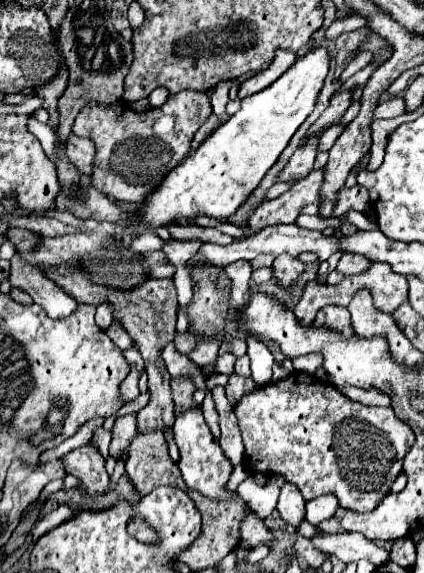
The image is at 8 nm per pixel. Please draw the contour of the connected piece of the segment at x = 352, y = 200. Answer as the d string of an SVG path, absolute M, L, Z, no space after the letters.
M355 184L351 188L343 186L337 192L337 202L335 202L335 208L333 208L331 216L341 216L347 210L367 212L367 208L369 208L369 192L367 192L367 188L363 188L359 184Z

